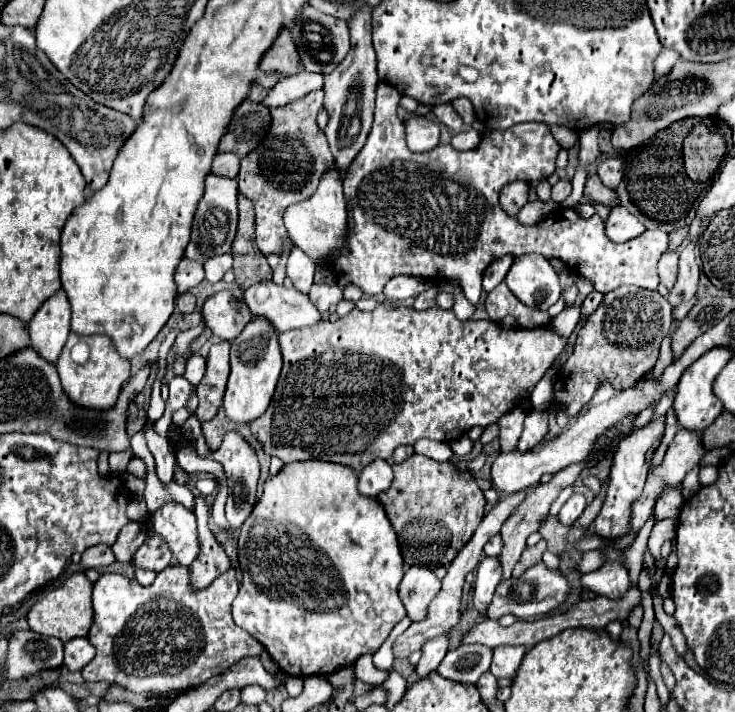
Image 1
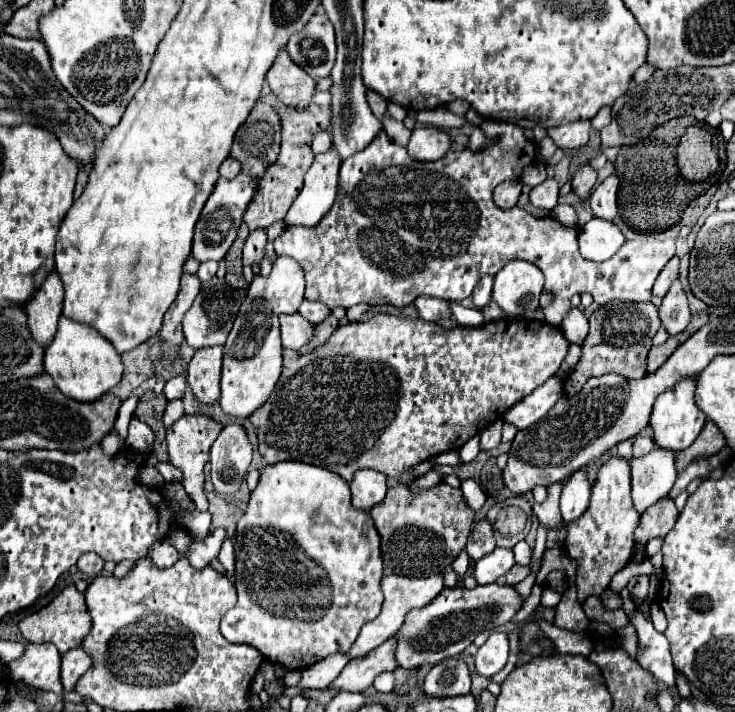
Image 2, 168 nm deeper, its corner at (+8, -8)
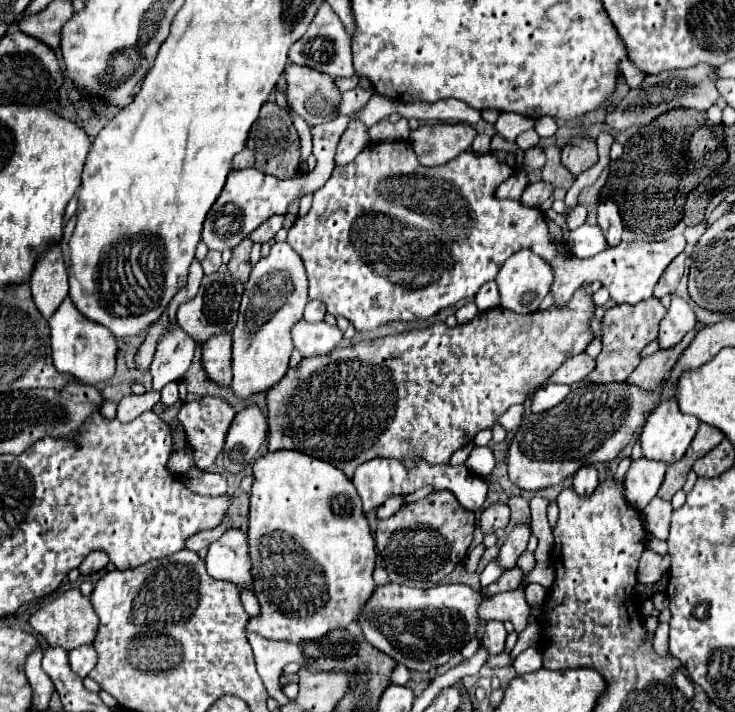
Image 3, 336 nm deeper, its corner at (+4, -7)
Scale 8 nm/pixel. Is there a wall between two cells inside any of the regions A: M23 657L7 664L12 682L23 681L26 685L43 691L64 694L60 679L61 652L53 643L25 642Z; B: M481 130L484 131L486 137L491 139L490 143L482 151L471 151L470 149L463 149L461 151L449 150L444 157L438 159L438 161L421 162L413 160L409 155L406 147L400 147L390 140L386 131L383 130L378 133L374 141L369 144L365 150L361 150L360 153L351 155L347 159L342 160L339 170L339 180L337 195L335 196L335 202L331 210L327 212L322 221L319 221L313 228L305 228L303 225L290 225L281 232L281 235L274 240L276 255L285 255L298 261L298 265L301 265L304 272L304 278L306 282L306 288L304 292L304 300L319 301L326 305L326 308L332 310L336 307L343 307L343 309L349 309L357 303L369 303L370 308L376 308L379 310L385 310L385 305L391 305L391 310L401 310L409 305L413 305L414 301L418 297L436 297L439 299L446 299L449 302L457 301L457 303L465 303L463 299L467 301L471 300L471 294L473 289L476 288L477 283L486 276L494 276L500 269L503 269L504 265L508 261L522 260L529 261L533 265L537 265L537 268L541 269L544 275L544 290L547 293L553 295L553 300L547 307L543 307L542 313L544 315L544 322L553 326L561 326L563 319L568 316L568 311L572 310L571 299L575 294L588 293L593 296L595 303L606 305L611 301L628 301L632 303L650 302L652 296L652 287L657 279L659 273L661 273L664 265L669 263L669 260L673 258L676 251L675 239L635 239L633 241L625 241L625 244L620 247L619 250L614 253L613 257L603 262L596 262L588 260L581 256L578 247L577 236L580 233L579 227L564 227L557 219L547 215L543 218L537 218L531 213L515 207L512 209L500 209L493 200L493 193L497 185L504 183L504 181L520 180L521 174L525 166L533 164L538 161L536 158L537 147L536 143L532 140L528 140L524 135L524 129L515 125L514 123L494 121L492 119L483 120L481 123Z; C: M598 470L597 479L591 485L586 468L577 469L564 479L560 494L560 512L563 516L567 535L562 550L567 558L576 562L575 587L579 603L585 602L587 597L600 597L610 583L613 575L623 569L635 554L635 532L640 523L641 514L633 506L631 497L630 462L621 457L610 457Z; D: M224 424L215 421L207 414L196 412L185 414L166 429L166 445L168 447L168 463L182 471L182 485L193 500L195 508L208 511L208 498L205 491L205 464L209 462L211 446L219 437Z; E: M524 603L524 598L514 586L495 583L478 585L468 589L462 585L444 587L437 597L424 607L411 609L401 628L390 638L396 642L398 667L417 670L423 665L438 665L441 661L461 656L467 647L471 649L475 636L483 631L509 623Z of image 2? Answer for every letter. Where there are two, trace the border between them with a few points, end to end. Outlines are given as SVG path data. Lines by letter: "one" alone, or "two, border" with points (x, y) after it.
A: one
B: one
C: two, border (592, 485), (588, 505), (584, 511), (577, 518), (568, 520), (565, 523)
D: one
E: one

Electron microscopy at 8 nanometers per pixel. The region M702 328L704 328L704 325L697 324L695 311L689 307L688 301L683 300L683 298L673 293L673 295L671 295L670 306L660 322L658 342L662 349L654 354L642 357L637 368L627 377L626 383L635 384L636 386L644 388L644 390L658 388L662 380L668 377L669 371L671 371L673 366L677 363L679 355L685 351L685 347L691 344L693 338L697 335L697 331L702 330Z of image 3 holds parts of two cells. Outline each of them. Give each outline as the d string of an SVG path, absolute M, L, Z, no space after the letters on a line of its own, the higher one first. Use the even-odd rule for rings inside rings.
M673 293L670 306L660 322L658 342L662 350L678 344L696 325L696 314L688 301Z
M697 324L696 327L692 328L688 334L685 334L684 338L672 348L661 349L654 354L642 357L637 368L627 377L626 383L635 384L644 388L644 390L658 388L662 380L668 377L669 371L677 363L679 355L685 351L685 347L691 344L693 338L697 335L697 331L702 330L702 328L704 328L704 325Z

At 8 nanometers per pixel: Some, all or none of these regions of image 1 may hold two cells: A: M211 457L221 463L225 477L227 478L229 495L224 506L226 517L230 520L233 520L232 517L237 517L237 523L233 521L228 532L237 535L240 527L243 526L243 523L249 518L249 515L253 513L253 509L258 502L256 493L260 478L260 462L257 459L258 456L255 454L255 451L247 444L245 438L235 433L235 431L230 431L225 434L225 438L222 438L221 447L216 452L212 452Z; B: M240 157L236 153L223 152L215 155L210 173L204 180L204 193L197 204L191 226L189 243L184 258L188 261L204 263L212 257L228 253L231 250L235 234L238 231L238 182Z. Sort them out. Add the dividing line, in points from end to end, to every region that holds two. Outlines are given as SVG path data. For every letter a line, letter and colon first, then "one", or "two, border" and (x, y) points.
A: one
B: two, border (210, 173), (223, 176), (235, 178)

